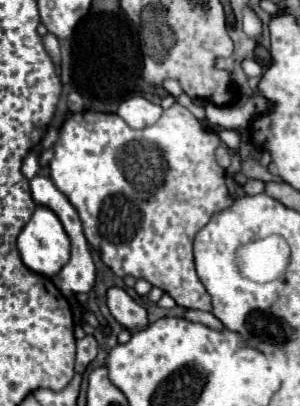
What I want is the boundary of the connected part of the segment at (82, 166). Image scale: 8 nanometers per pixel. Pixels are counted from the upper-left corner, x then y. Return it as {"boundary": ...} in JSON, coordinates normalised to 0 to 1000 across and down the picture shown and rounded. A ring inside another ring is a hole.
{"boundary":[[[580,254],[573,264],[560,264],[540,288],[480,318],[440,318],[427,313],[427,303],[413,293],[400,293],[387,278],[313,278],[313,273],[267,273],[247,278],[200,318],[200,342],[180,357],[180,387],[167,397],[167,441],[180,446],[180,456],[227,485],[227,495],[253,510],[273,559],[280,559],[280,579],[293,589],[293,599],[333,623],[340,643],[393,677],[393,682],[420,682],[440,677],[453,687],[487,687],[500,692],[513,707],[533,707],[547,722],[560,722],[600,756],[620,761],[667,761],[667,766],[700,766],[707,761],[707,736],[687,717],[687,707],[673,702],[660,672],[653,672],[653,653],[647,653],[647,623],[640,623],[640,599],[653,574],[687,559],[687,549],[707,539],[707,530],[720,520],[760,515],[787,490],[767,480],[760,461],[753,461],[753,426],[747,416],[727,406],[720,397],[720,367],[733,362],[733,337],[713,323],[687,323],[673,313],[673,303],[600,254]]]}

